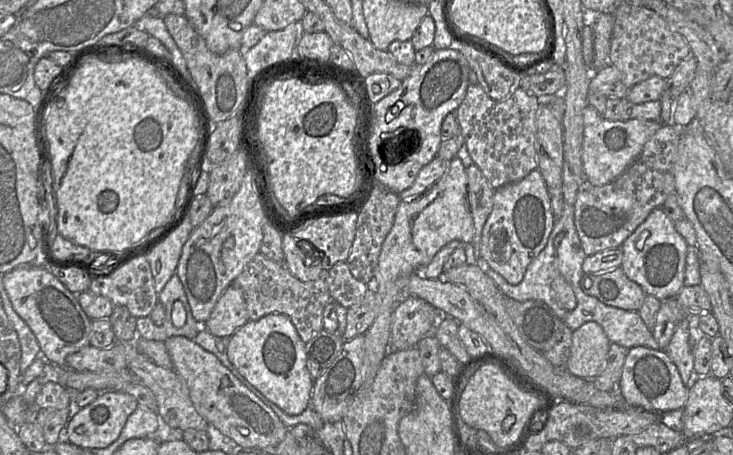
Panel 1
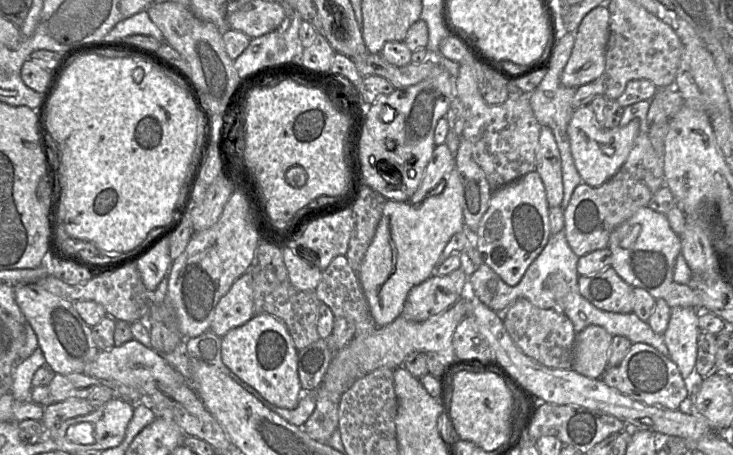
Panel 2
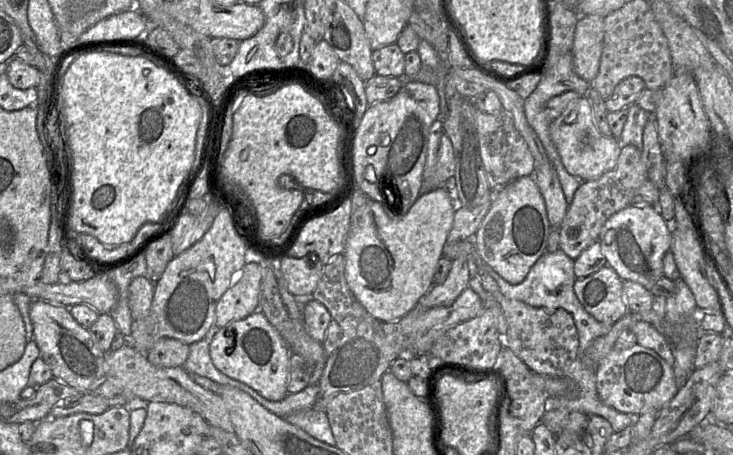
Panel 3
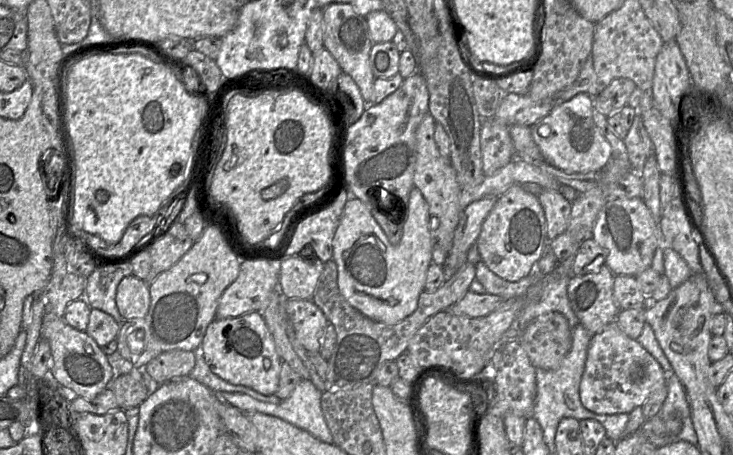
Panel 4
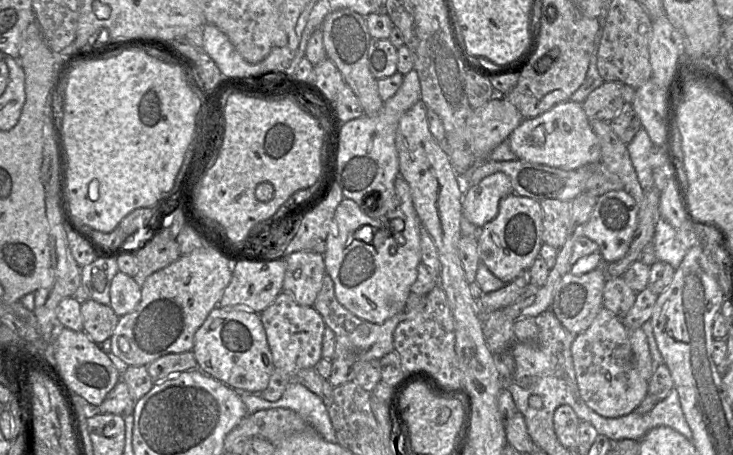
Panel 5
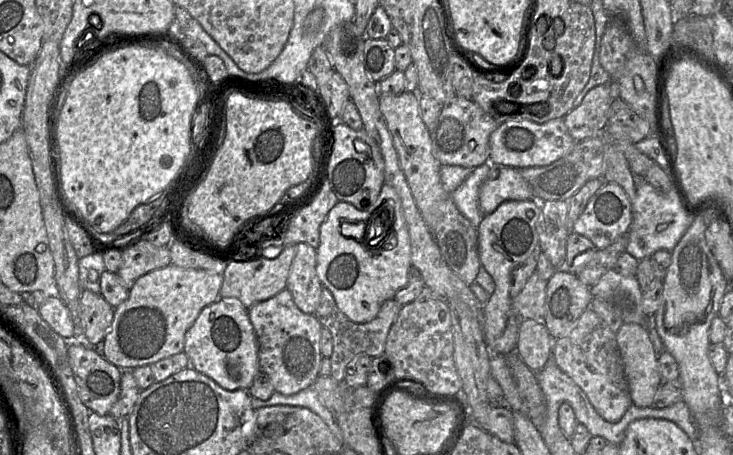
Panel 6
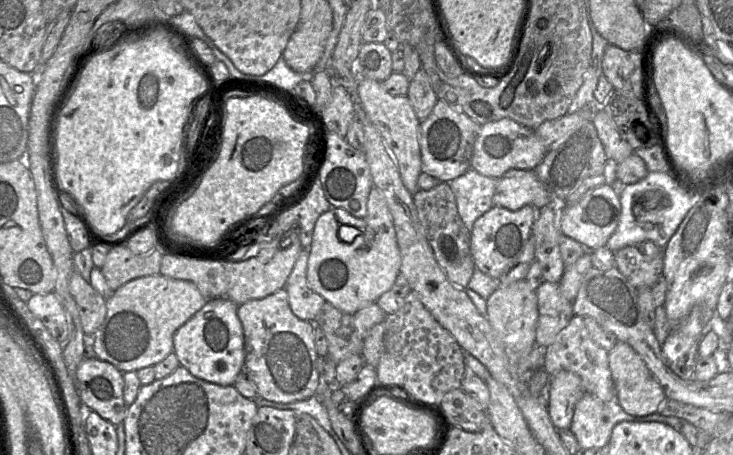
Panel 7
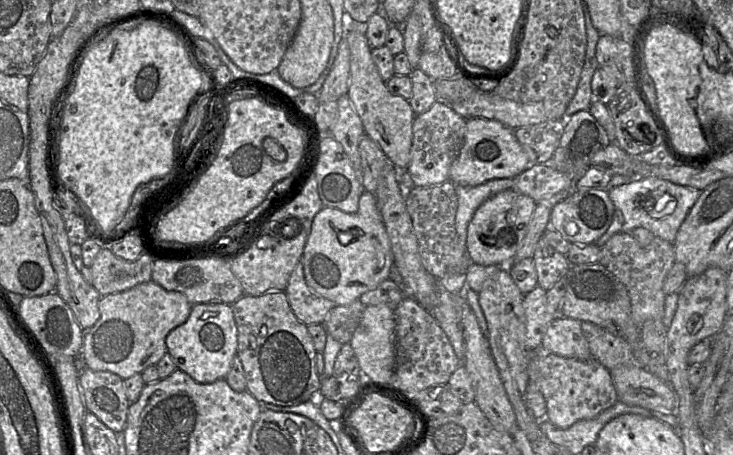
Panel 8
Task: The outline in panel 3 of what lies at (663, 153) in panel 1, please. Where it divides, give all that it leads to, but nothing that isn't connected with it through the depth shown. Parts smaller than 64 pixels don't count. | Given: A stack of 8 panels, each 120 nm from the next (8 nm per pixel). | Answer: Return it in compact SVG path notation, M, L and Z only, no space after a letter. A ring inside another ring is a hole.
M633 145L622 147L614 169L597 180L582 181L576 190L560 226L559 249L573 260L592 243L598 241L605 222L615 213L632 204L635 191L646 181L647 169L642 151Z

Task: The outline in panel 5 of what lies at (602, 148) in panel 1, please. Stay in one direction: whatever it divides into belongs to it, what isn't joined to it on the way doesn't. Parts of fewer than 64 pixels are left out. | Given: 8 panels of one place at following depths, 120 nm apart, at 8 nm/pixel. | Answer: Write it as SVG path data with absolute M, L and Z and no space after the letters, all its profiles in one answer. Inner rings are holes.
M570 100L556 104L537 117L524 119L508 140L517 159L530 163L574 170L601 161L601 144L583 105Z

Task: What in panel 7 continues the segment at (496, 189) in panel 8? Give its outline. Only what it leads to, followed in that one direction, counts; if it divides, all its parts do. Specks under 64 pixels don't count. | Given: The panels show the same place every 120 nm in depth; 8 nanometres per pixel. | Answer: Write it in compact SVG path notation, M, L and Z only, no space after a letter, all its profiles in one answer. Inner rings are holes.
M470 168L463 175L449 182L458 213L470 231L475 221L494 206L493 195L498 179L484 176Z

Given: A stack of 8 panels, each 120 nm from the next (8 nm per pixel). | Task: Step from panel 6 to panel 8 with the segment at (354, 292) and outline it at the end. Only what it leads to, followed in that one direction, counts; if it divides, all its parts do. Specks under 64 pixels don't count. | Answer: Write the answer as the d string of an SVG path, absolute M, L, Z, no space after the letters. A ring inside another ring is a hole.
M364 191L356 213L322 207L315 215L301 257L307 285L336 305L347 305L389 278L394 256L374 193Z

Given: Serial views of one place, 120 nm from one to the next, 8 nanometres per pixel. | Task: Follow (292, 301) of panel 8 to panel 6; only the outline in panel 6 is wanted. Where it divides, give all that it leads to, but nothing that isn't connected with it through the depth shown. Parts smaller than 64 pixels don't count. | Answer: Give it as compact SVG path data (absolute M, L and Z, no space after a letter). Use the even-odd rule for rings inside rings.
M306 243L297 244L286 282L295 305L306 314L314 314L322 288L316 273L316 249Z

